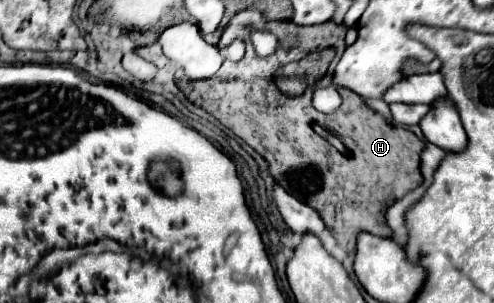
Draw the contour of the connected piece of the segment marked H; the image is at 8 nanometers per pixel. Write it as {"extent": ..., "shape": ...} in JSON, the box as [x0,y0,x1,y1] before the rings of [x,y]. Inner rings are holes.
{"extent":[178,21,424,253],"shape":[[[328,21],[324,25],[290,25],[286,35],[292,35],[294,49],[280,47],[276,55],[270,59],[260,59],[254,53],[252,43],[246,37],[246,31],[240,29],[238,35],[242,35],[242,41],[246,43],[246,53],[240,61],[224,61],[222,67],[210,77],[200,81],[188,81],[184,85],[178,83],[178,87],[184,91],[184,95],[198,107],[206,109],[210,115],[214,115],[222,125],[226,125],[230,131],[234,131],[242,141],[246,141],[254,151],[258,151],[268,163],[272,177],[294,197],[300,197],[300,201],[308,203],[312,209],[320,213],[326,227],[336,237],[338,245],[346,251],[354,253],[356,249],[356,237],[358,233],[366,231],[380,237],[392,237],[390,227],[384,221],[384,193],[386,193],[386,207],[390,207],[396,199],[402,199],[408,191],[422,185],[422,173],[420,173],[420,153],[424,151],[424,141],[418,139],[412,131],[404,127],[390,125],[384,115],[378,111],[372,111],[364,105],[364,99],[360,99],[356,93],[344,91],[342,95],[342,107],[334,115],[322,115],[312,107],[312,89],[306,89],[300,97],[286,97],[280,93],[276,83],[272,81],[272,73],[296,59],[302,59],[310,51],[320,51],[326,47],[336,47],[336,53],[344,53],[344,37],[346,37],[346,25],[338,25],[334,21]],[[312,123],[318,123],[320,127],[342,127],[342,139],[346,139],[346,149],[350,151],[350,157],[340,155],[328,141],[324,141],[320,135],[314,133]]]}

